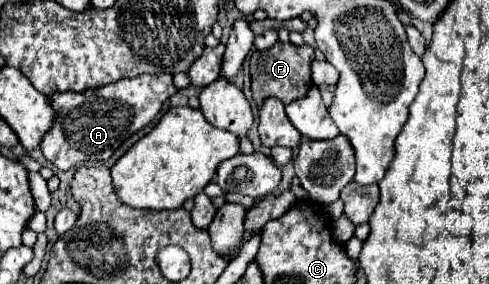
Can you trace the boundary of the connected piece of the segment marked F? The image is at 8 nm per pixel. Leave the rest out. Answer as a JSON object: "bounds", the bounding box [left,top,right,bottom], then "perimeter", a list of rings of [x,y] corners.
{"bounds":[250,42,314,106],"perimeter":[[[276,42],[270,50],[254,52],[250,60],[250,74],[252,74],[252,96],[254,102],[260,106],[266,98],[276,96],[284,104],[290,104],[298,100],[300,96],[306,96],[312,80],[310,80],[310,62],[314,58],[314,50],[310,46],[294,46],[294,44],[282,44]]]}

